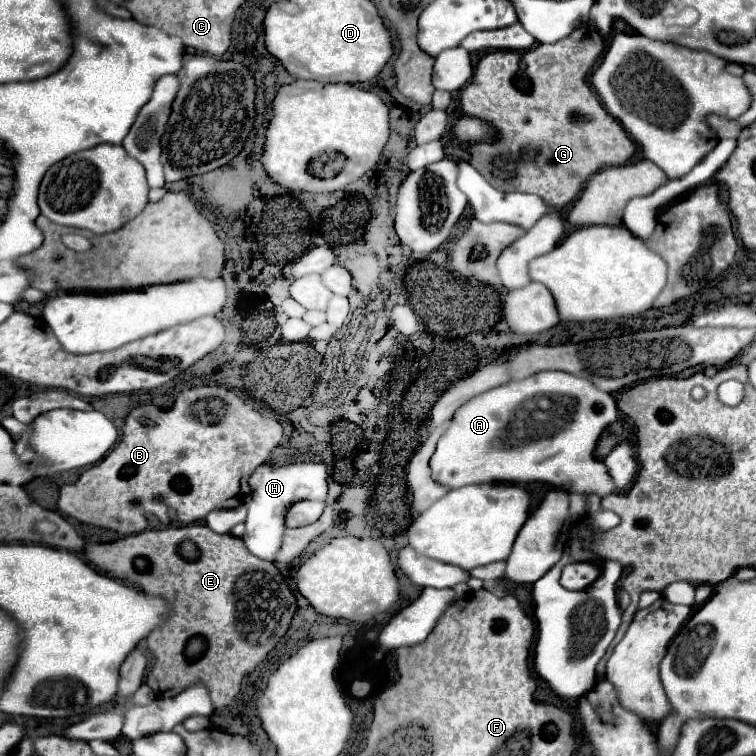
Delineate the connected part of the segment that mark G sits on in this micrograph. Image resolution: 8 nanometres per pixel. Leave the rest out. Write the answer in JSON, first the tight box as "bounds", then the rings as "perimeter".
{"bounds":[460,29,636,209],"perimeter":[[[588,29],[582,39],[578,39],[576,31],[574,31],[568,39],[560,39],[560,41],[550,43],[550,45],[536,45],[534,49],[524,51],[524,53],[518,53],[518,51],[492,51],[492,53],[486,53],[480,59],[480,63],[476,65],[476,73],[474,73],[472,81],[462,89],[462,95],[460,95],[460,103],[462,103],[464,115],[478,117],[478,119],[490,123],[490,127],[496,131],[496,139],[492,143],[476,143],[476,145],[472,145],[472,149],[470,149],[470,153],[472,153],[470,163],[474,165],[474,169],[480,171],[500,191],[532,193],[532,195],[542,197],[542,201],[546,205],[550,203],[552,207],[560,207],[562,209],[562,207],[566,207],[570,201],[574,201],[580,195],[580,191],[582,191],[584,183],[588,181],[588,177],[594,175],[598,169],[608,167],[608,165],[622,165],[622,163],[626,163],[636,153],[636,143],[628,137],[628,133],[622,129],[622,125],[602,107],[598,95],[594,93],[594,89],[588,83],[588,75],[590,75],[592,67],[598,63],[602,53],[604,53],[604,39],[602,39],[602,35],[596,29],[592,29],[592,31]]]}

